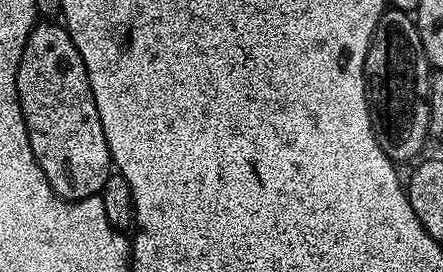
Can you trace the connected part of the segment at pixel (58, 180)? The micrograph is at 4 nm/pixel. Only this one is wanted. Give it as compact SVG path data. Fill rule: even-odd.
M38 21L29 34L17 73L17 100L25 117L31 152L35 152L35 160L39 168L43 168L43 176L47 176L47 184L51 184L53 191L65 201L80 202L82 198L100 195L103 184L111 173L111 159L107 136L99 120L99 108L95 108L95 96L91 92L83 56L79 56L79 48L75 48L69 31L64 25L57 23L56 26L55 22Z

